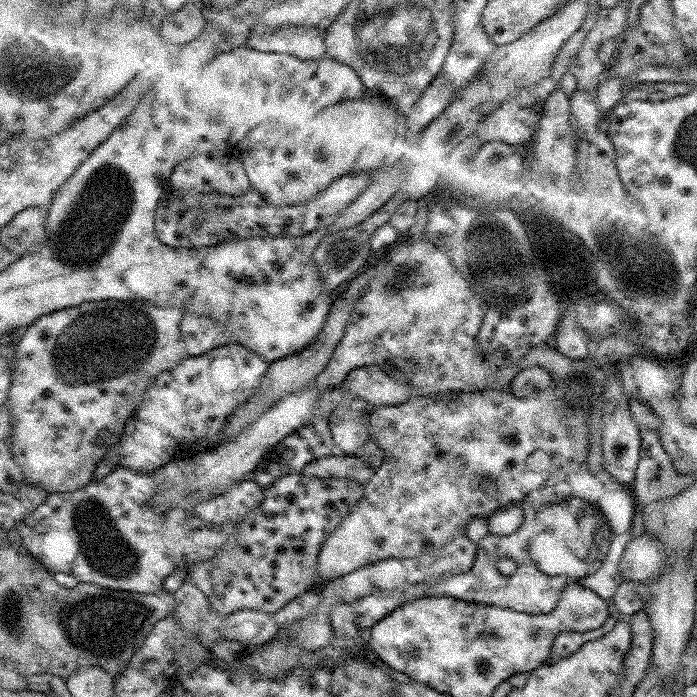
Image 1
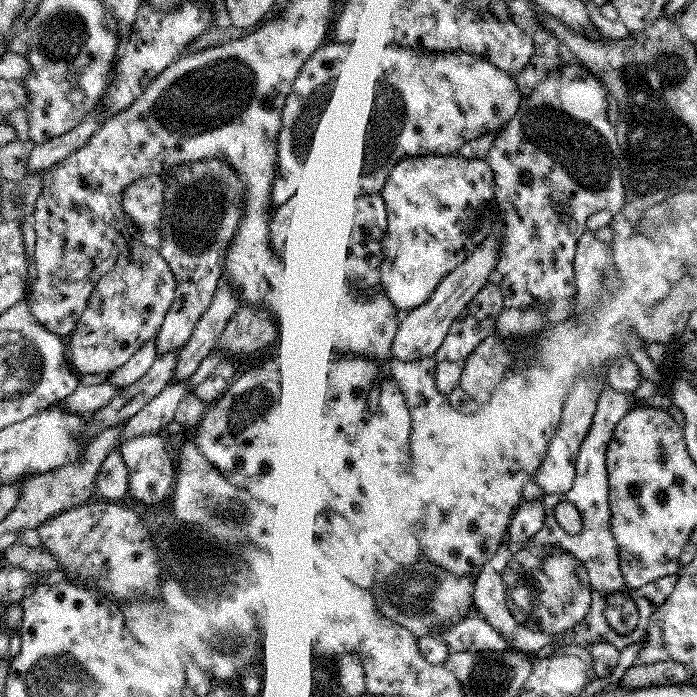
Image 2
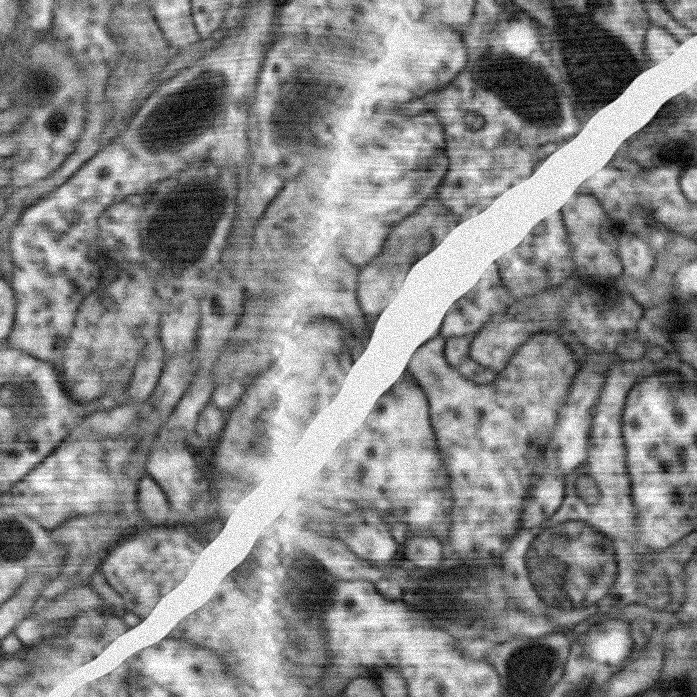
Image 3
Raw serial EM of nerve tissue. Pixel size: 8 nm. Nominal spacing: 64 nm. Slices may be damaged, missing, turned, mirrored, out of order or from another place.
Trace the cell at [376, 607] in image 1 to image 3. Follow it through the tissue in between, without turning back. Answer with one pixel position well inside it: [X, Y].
[585, 560]

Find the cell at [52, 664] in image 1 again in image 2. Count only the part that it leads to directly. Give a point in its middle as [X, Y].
[669, 109]

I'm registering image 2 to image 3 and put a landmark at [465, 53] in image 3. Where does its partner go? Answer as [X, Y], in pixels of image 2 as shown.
[516, 102]

